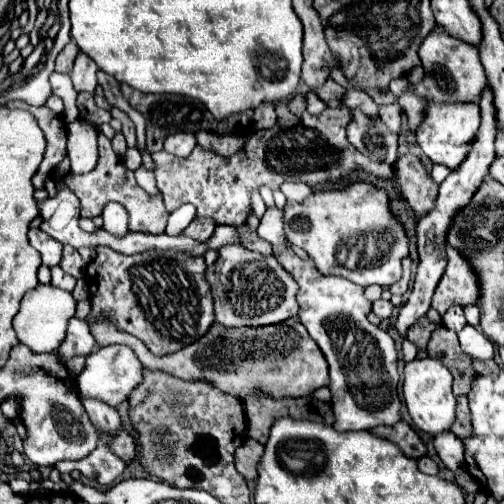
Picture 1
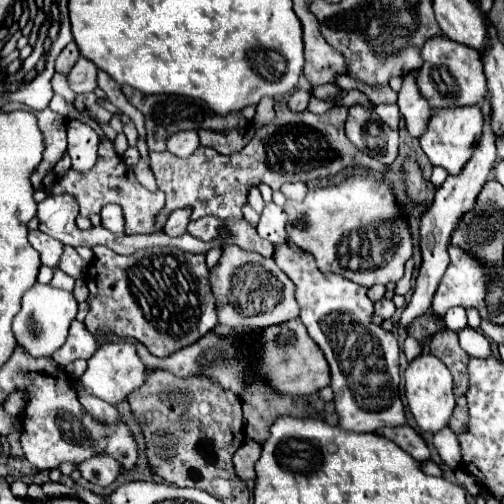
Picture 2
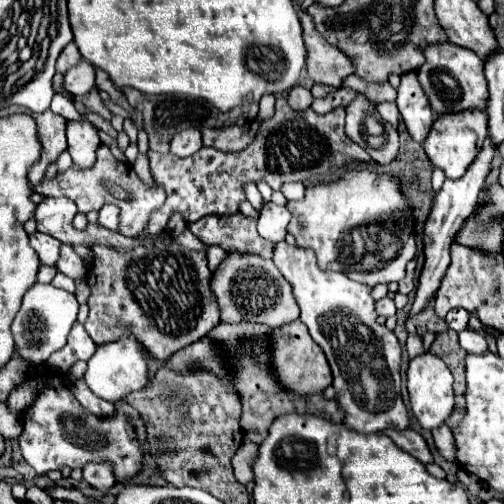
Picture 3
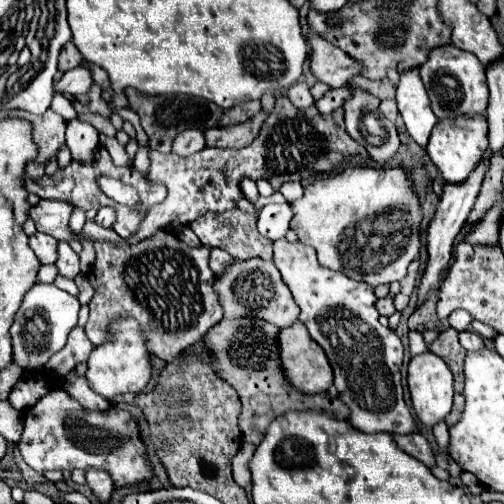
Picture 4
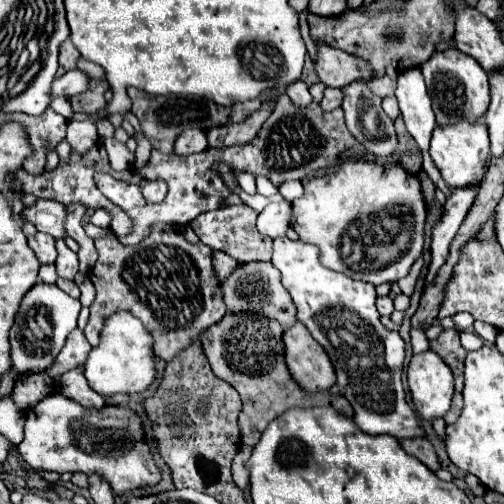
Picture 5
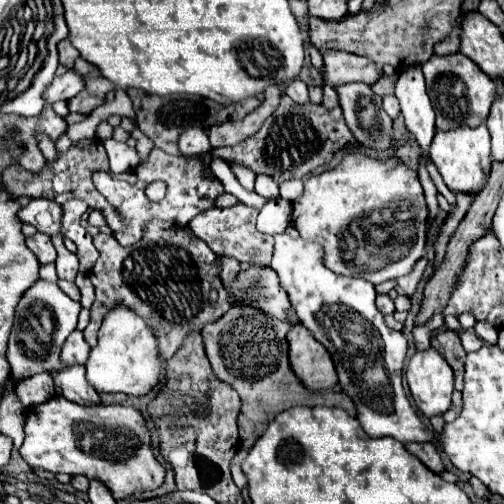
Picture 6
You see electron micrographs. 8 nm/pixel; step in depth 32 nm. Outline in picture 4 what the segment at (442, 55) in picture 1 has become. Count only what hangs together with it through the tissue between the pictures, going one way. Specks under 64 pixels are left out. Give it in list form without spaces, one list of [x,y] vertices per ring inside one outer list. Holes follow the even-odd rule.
[[[454,44],[436,46],[428,52],[428,60],[420,66],[420,78],[432,102],[432,112],[438,120],[466,114],[482,114],[488,104],[488,86],[484,66],[472,52],[464,52]]]

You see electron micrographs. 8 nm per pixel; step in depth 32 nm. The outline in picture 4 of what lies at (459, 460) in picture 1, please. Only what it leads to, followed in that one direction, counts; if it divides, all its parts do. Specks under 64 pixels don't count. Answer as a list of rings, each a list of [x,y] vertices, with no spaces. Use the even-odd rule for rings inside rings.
[[[446,422],[436,424],[436,428],[432,428],[432,432],[434,432],[434,438],[436,438],[440,450],[442,450],[446,456],[450,456],[450,432],[448,432]]]

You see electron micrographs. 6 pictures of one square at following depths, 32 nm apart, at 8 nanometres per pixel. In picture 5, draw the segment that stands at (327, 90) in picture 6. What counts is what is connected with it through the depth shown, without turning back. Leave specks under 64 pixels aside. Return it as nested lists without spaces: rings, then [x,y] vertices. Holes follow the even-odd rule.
[[[326,88],[324,92],[324,98],[320,100],[320,108],[324,112],[330,112],[330,110],[336,110],[340,106],[340,102],[344,100],[344,92],[342,90],[336,90],[336,88]]]

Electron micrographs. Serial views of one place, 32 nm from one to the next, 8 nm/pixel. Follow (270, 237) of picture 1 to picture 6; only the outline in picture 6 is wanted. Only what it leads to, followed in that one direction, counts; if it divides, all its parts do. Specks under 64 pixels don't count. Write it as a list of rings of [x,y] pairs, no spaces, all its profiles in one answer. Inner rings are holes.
[[[270,200],[258,214],[258,230],[270,236],[282,234],[292,220],[292,204],[288,200]]]

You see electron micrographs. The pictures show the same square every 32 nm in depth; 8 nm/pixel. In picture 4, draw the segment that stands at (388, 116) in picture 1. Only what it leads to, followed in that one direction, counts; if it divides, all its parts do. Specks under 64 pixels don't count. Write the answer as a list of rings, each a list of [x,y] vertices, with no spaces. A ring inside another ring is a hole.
[[[384,100],[384,102],[380,102],[380,112],[382,112],[390,122],[396,122],[396,118],[398,118],[398,106],[396,106],[394,100]]]

